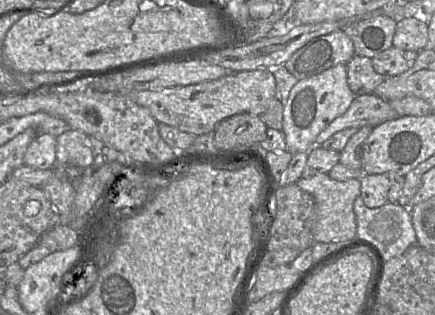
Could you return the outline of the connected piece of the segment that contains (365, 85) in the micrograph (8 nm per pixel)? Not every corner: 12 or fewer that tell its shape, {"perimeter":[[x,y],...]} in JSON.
{"perimeter":[[356,55],[347,64],[355,95],[371,94],[385,76],[372,59]]}

